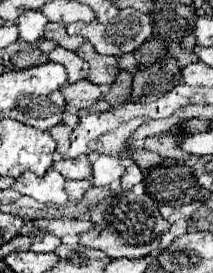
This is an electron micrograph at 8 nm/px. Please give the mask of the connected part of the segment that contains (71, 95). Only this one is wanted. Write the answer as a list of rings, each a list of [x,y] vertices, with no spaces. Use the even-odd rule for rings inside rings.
[[[83,79],[77,83],[63,85],[61,95],[65,97],[67,105],[71,105],[75,109],[85,109],[85,107],[93,107],[103,97],[103,91],[99,85]]]

